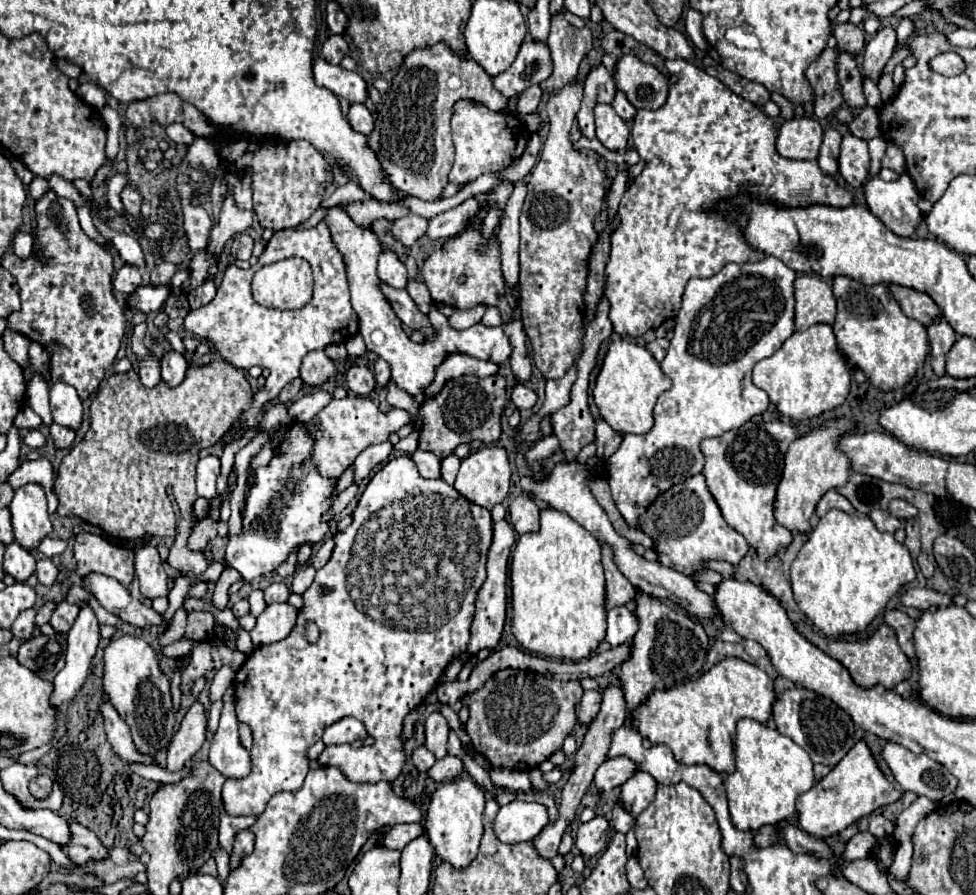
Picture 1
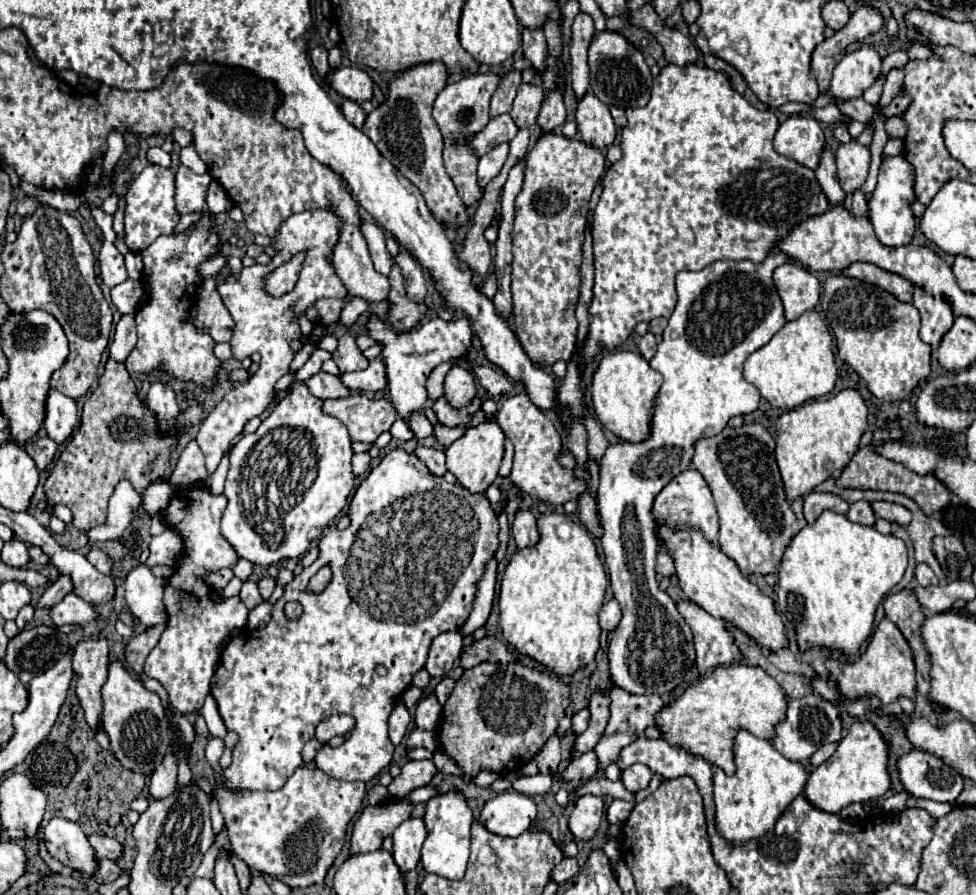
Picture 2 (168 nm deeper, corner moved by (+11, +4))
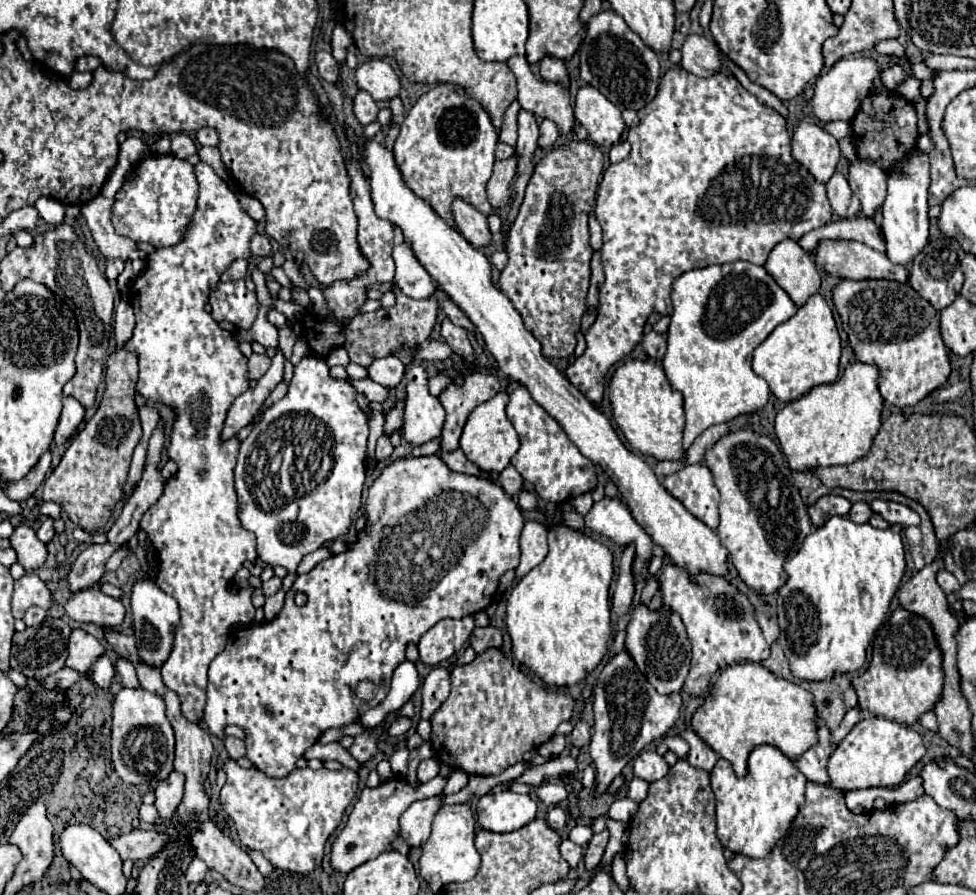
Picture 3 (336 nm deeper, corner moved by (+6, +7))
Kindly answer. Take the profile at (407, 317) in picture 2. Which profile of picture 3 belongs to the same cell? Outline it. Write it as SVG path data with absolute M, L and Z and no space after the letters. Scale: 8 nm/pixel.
M394 286L392 292L396 294L396 306L392 308L380 308L376 312L368 314L358 314L352 318L352 322L346 328L346 352L352 362L368 368L376 358L390 356L402 348L416 348L418 344L426 342L434 324L436 324L436 314L438 314L438 302L434 298L426 300L414 300L404 294Z

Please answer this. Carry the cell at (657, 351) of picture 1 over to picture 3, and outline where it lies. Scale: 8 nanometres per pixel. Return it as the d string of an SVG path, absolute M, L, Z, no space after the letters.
M648 332L642 340L642 350L652 358L652 360L662 360L666 354L666 338L658 332Z

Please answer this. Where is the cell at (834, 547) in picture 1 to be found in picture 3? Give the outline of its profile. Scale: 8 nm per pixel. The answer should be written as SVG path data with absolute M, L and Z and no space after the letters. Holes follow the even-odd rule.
M832 516L824 526L816 528L810 536L806 536L800 552L786 560L784 564L786 572L788 572L788 582L778 590L778 626L780 626L780 636L778 636L778 642L790 662L790 672L800 678L800 680L806 680L806 682L824 682L824 680L830 680L832 676L836 674L852 674L856 670L860 670L866 662L866 652L868 652L868 646L872 642L872 636L876 634L878 626L884 622L886 614L888 614L888 608L890 608L890 600L894 598L898 586L900 586L900 580L904 576L904 568L906 568L906 560L904 560L904 546L902 546L902 538L900 534L894 534L890 528L888 530L878 530L878 528L872 528L870 524L854 524L850 518L846 516ZM868 592L870 598L862 598L862 594Z

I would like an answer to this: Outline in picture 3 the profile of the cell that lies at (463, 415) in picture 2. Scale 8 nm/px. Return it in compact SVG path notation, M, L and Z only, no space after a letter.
M450 356L452 358L452 364L454 364L454 370L462 376L462 384L454 384L450 382L450 388L446 388L446 392L442 392L442 396L438 396L440 404L444 406L446 410L446 424L444 424L444 430L442 430L442 440L440 440L440 450L442 452L452 452L458 448L458 440L460 440L460 434L462 434L462 428L466 424L466 418L468 414L482 402L490 400L492 396L496 396L500 392L500 382L496 376L492 374L484 374L484 372L478 372L478 370L468 370L468 364L466 360L462 360L462 356Z

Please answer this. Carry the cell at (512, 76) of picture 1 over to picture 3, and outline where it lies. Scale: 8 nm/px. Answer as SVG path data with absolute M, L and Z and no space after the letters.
M438 84L422 94L404 118L394 144L394 160L406 186L428 202L448 226L456 228L450 210L454 198L462 198L486 216L496 214L486 196L496 142L498 134L482 104L468 98L460 86Z

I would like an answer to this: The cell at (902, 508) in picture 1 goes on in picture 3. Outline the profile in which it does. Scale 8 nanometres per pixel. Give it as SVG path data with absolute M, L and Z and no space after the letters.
M872 500L870 508L880 514L888 524L898 524L902 528L908 526L918 526L920 524L920 516L910 510L908 506L902 506L898 502L888 502L888 500Z

